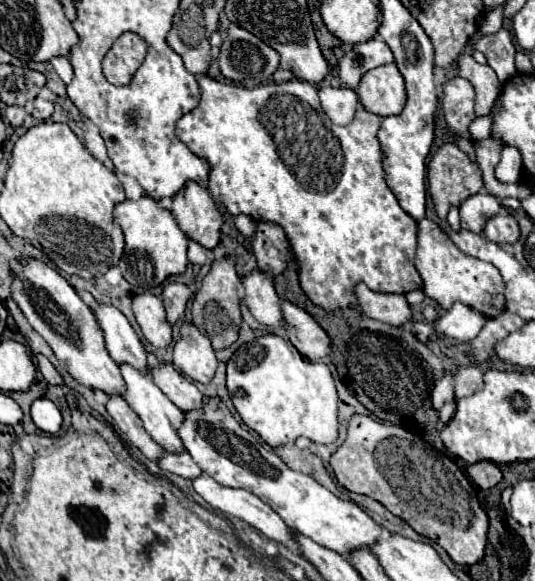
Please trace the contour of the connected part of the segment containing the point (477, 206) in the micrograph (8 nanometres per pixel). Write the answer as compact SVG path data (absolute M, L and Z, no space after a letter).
M479 192L469 196L461 206L461 226L475 234L483 234L483 226L489 218L493 218L501 210L501 202L497 196L489 192Z

